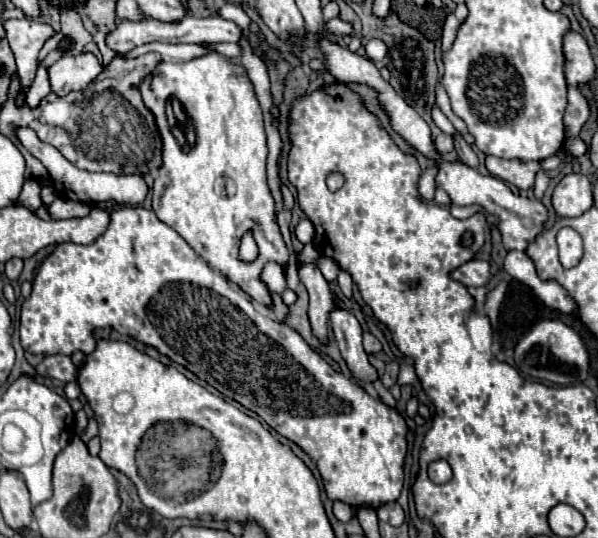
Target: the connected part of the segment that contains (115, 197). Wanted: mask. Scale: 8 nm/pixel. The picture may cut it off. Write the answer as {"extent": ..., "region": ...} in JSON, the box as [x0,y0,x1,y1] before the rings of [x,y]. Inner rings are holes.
{"extent":[17,129,147,205],"region":[[[17,129],[17,137],[23,143],[23,147],[35,155],[49,171],[49,177],[53,181],[53,189],[55,195],[61,199],[75,199],[81,203],[103,203],[103,201],[115,201],[121,205],[139,205],[143,203],[145,195],[147,195],[147,185],[143,181],[141,175],[115,175],[115,173],[89,173],[89,171],[81,171],[75,165],[71,165],[55,147],[41,143],[39,137],[35,135],[35,131],[31,129]]]}

